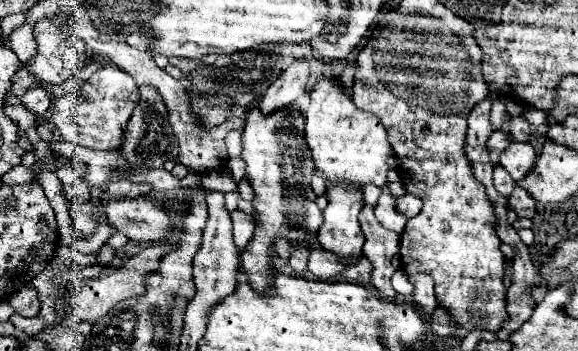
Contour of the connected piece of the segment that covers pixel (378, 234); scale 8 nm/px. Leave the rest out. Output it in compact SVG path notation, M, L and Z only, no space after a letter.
M373 183L363 187L363 199L365 207L359 215L359 223L365 235L363 255L373 263L373 279L371 283L383 293L387 299L395 299L397 291L391 287L391 277L395 273L391 259L399 253L399 235L395 231L387 231L377 219L375 219L375 203L381 195L381 189Z

